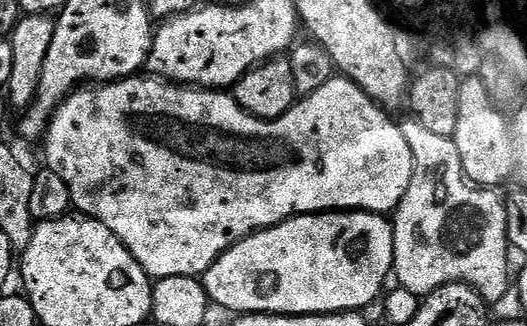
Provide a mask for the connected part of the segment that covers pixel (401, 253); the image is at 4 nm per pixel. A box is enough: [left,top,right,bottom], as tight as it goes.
[393,118,507,306]

